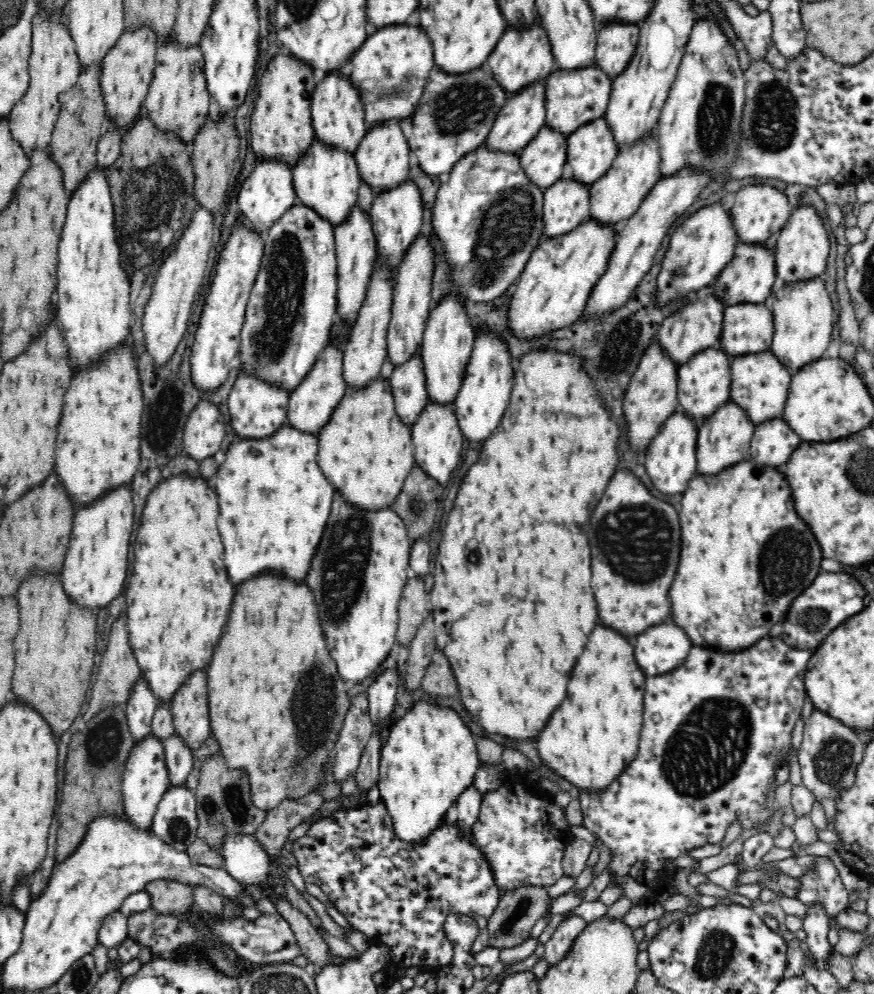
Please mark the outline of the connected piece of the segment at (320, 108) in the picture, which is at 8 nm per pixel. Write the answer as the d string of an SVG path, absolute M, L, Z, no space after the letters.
M338 70L332 75L317 80L311 102L311 123L314 138L320 141L320 145L353 156L368 134L363 118L364 109L360 105L360 97L356 90L350 87L344 70Z

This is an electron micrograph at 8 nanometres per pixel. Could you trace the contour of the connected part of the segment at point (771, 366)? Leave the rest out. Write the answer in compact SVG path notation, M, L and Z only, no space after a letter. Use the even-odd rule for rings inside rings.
M770 351L741 358L731 364L730 401L744 411L744 416L748 417L748 421L752 421L754 426L761 425L766 420L781 418L790 385L791 373L776 361Z

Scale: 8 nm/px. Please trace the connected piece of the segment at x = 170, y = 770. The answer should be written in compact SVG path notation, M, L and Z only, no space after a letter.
M176 734L163 744L169 787L184 787L193 768L193 755Z

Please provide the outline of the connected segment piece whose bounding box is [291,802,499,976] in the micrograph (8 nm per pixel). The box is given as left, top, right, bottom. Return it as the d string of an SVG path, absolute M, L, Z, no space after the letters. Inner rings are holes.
M379 802L375 807L368 804L357 809L336 811L331 817L312 824L306 835L292 845L294 868L300 871L304 881L320 887L349 924L366 934L370 941L392 949L392 975L401 976L403 969L412 966L425 971L437 965L451 964L456 953L443 929L449 914L468 914L479 924L478 940L470 950L471 956L489 946L487 926L498 906L499 892L488 861L477 849L473 836L463 840L452 817L446 818L444 826L436 830L428 844L415 848L396 839L388 811Z

